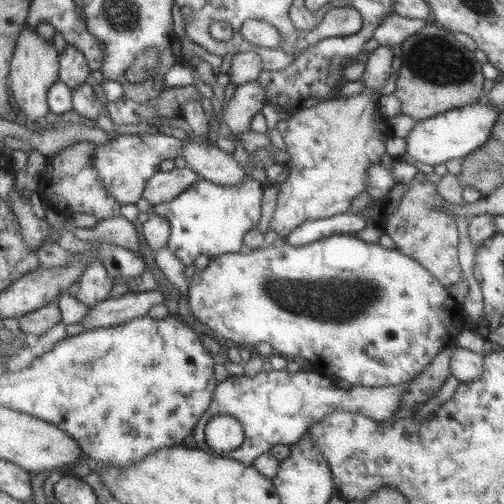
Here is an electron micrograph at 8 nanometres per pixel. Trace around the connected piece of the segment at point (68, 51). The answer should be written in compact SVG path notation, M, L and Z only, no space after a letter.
M68 44L59 55L59 80L74 90L94 77L85 54Z

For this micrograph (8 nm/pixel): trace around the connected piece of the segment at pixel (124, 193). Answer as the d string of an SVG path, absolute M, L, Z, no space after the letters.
M157 132L118 135L112 141L97 145L93 165L99 170L106 190L120 204L137 204L141 199L145 184L161 168L163 160L182 161L185 141L175 138L171 133Z

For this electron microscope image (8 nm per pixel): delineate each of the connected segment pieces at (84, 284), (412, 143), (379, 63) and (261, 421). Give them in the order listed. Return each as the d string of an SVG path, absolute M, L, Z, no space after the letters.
M98 263L90 264L82 272L79 282L80 288L76 300L80 300L82 304L87 304L88 308L93 308L98 302L108 299L116 285L104 266Z
M479 101L433 117L428 116L426 119L417 120L414 123L414 128L405 138L405 152L408 152L414 160L434 167L438 164L444 164L450 159L464 159L489 139L499 112L500 110L491 104Z
M379 45L367 57L360 79L365 87L359 95L325 100L289 116L288 128L282 136L290 154L290 162L286 164L290 171L284 182L276 184L276 210L269 230L285 239L303 222L346 213L352 200L366 190L368 167L380 163L386 141L392 137L387 118L378 110L380 90L394 70L392 63L392 47Z
M288 370L261 371L254 378L230 375L217 384L212 402L194 429L197 448L211 452L204 437L205 425L213 417L222 414L239 420L244 427L244 442L225 455L238 462L252 465L260 454L269 452L273 444L291 445L297 443L317 420L326 418L335 410L359 412L376 422L392 418L401 404L401 396L408 383L385 387L354 385L340 388L330 377L312 371L288 372Z

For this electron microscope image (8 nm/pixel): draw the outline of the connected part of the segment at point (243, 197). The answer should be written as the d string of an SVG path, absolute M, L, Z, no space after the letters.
M251 176L240 184L222 185L206 179L198 179L171 201L153 205L154 214L170 223L170 239L167 246L184 267L194 265L200 255L208 257L245 251L244 236L257 227L265 186Z

